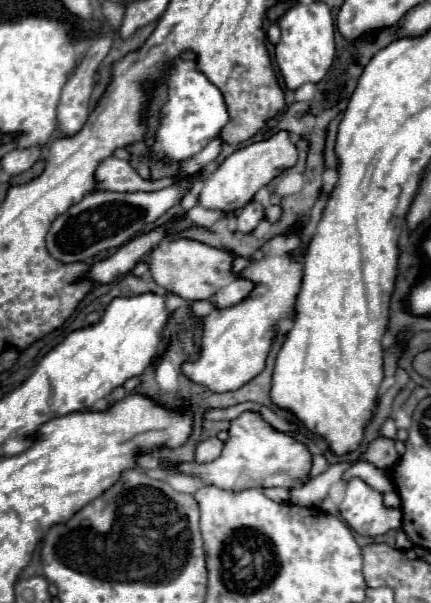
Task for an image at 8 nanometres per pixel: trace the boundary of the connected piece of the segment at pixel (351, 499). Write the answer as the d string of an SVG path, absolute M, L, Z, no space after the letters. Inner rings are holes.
M352 478L346 484L340 514L352 530L372 538L402 526L402 510L384 506L384 496L362 478Z

